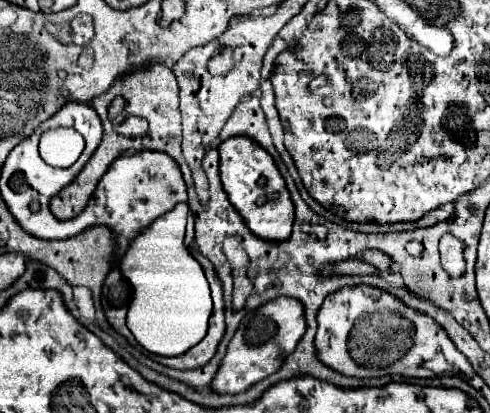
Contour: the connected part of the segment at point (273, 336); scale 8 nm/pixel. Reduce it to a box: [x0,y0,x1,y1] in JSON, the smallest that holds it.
[211,296,305,394]

